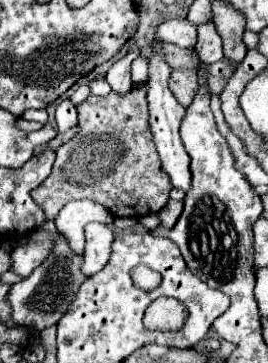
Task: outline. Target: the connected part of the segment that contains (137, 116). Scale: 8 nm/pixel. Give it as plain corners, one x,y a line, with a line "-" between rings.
133,88
127,94
109,92
105,98
89,96
79,110
79,132
57,148
57,158
49,178
31,192
31,198
43,208
47,220
55,220
59,210
77,198
89,198
113,212
113,216
157,214
169,200
171,182
161,170
149,129
145,88

